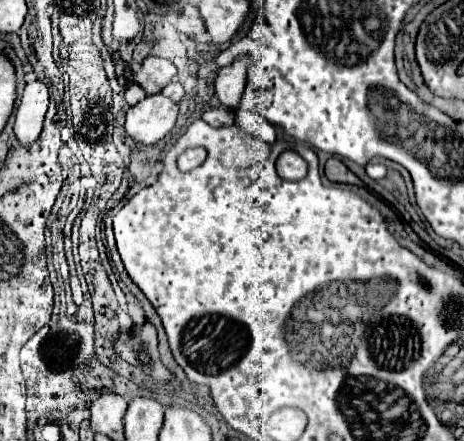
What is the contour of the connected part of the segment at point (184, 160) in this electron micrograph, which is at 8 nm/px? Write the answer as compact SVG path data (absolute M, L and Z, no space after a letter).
M190 147L178 155L178 169L180 171L192 171L194 167L202 165L204 159L206 159L204 147Z

